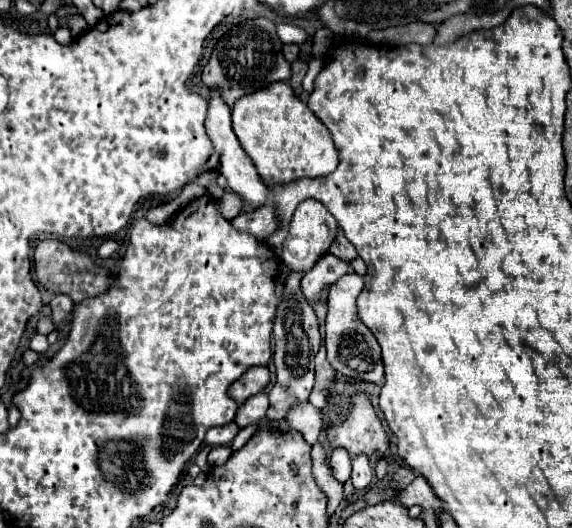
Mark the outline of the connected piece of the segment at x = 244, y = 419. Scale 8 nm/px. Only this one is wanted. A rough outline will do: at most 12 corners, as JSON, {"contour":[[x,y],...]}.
{"contour":[[255,394],[239,406],[239,428],[265,418],[267,394]]}

